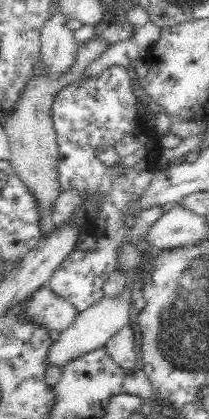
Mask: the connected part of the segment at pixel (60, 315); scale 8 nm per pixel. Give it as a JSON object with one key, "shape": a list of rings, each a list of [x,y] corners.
{"shape":[[[45,284],[30,294],[24,302],[24,320],[38,324],[51,335],[57,335],[77,316],[77,309],[63,297],[53,294]]]}

